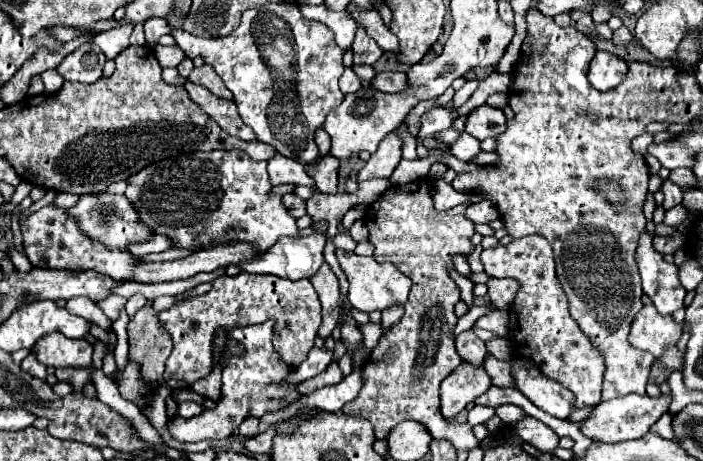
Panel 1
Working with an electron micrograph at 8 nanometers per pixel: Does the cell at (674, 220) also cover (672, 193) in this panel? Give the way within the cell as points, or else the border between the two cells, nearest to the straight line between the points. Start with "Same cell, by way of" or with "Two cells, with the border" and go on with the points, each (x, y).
Two cells, with the border (665, 211), (668, 211), (682, 204)

